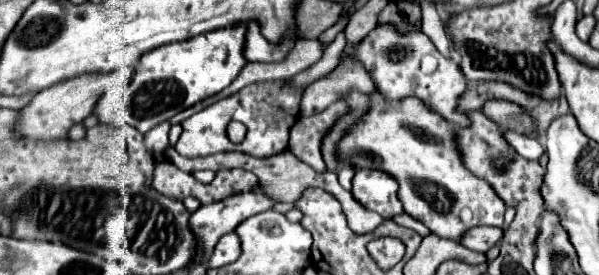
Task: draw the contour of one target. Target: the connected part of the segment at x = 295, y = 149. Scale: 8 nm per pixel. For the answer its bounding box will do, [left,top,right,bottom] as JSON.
[288,102,348,173]

